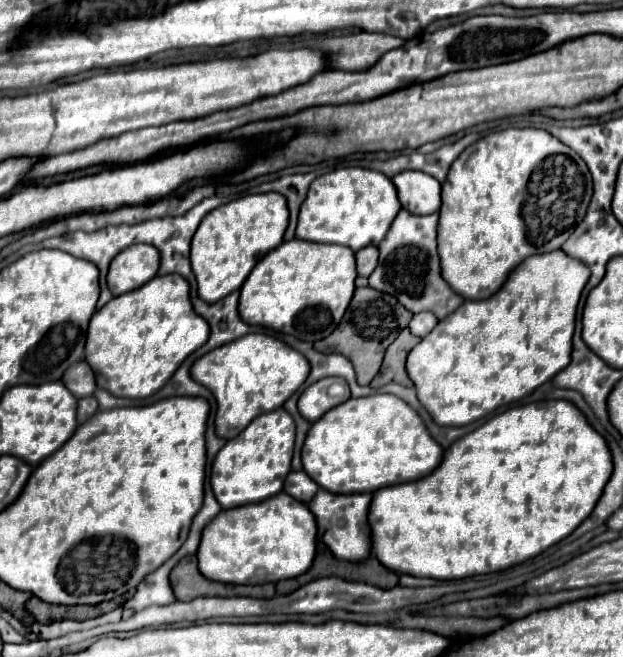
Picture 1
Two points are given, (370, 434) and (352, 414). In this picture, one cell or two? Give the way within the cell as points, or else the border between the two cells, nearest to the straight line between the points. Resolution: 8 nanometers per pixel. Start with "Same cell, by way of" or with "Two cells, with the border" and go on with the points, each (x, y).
Same cell, by way of (364, 423)

